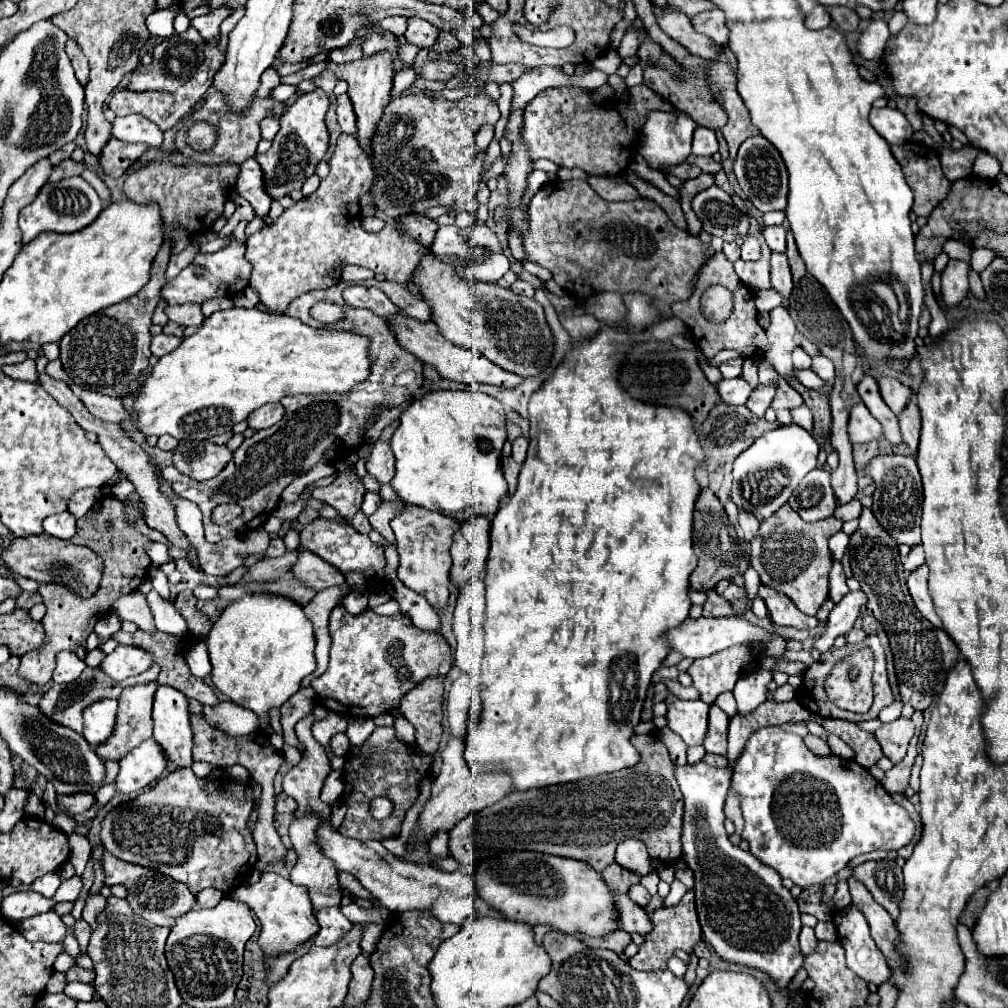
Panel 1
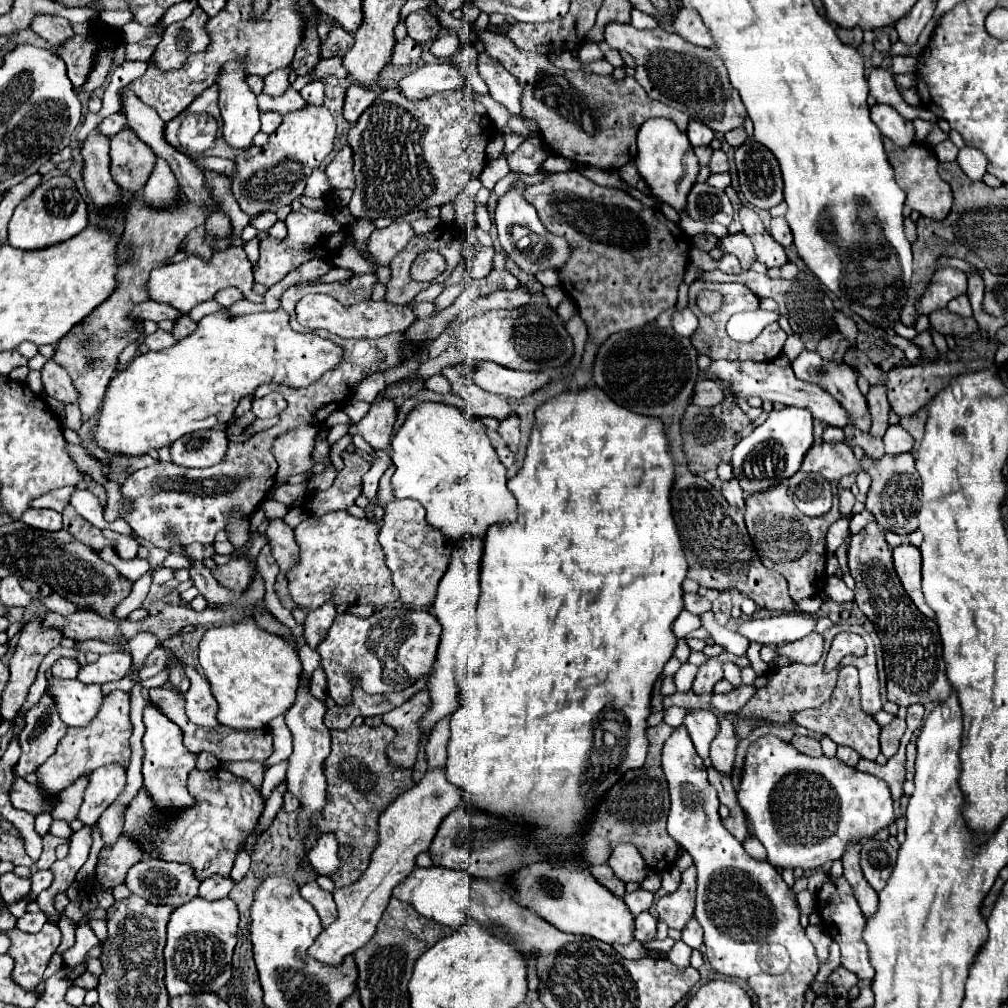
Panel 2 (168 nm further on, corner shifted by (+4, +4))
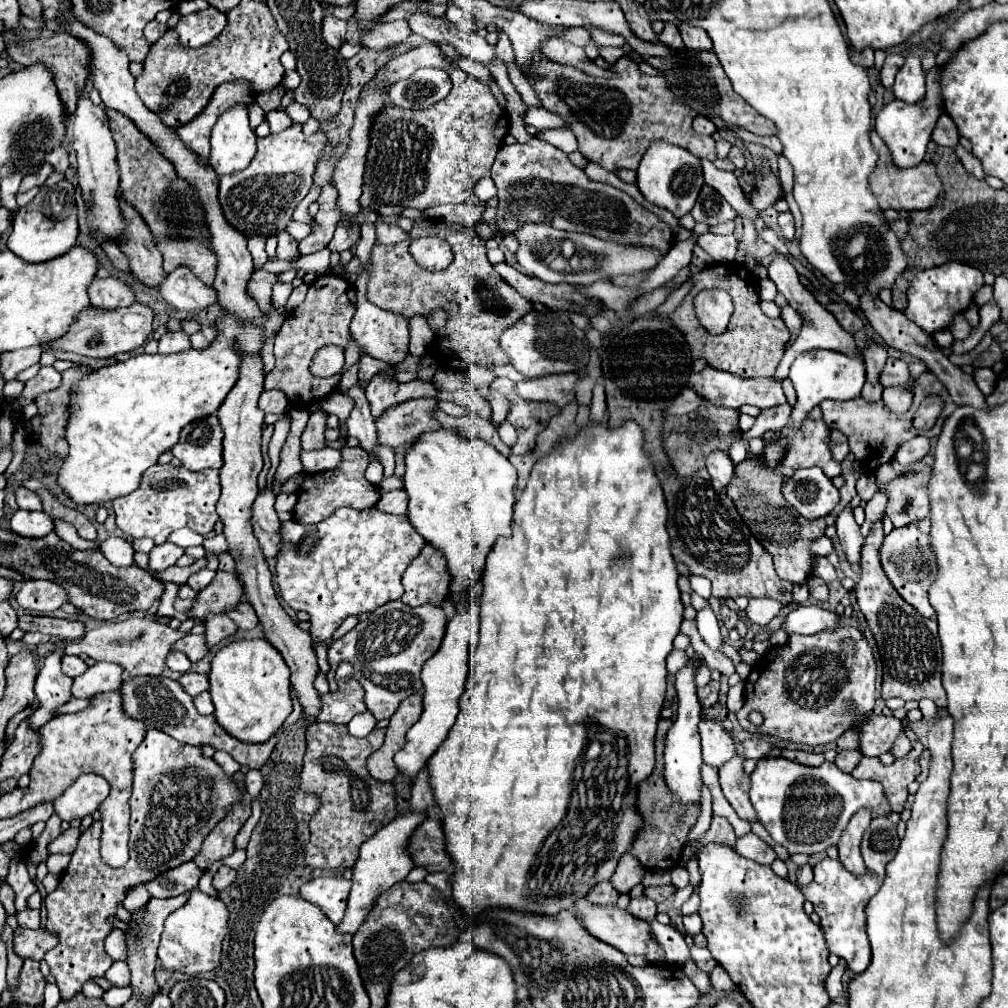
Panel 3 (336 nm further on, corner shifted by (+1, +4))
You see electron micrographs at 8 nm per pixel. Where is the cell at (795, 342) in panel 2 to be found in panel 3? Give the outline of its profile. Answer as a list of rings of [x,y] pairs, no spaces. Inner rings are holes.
[[[783,305],[783,307],[779,307],[779,311],[781,311],[781,319],[785,321],[785,325],[787,325],[787,329],[791,331],[791,335],[795,337],[795,335],[799,335],[799,327],[801,327],[801,317],[797,315],[797,311],[793,311],[793,307],[789,307],[789,305]]]

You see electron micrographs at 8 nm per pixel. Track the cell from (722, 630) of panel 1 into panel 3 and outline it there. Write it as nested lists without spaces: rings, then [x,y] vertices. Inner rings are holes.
[[[801,605],[787,615],[781,627],[787,633],[811,635],[823,629],[835,629],[837,623],[839,623],[839,615],[835,611],[821,609],[819,605]]]

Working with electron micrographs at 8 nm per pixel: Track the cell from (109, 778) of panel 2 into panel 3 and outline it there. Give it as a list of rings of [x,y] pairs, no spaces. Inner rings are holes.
[[[81,775],[53,801],[53,811],[61,821],[83,819],[103,803],[105,795],[109,795],[109,785],[105,779],[99,775]]]

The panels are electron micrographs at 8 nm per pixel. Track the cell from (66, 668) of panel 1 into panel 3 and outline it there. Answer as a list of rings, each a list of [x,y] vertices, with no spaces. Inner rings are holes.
[[[71,655],[63,657],[63,673],[65,675],[75,677],[75,675],[81,675],[85,669],[87,669],[87,665],[81,657],[71,657]]]

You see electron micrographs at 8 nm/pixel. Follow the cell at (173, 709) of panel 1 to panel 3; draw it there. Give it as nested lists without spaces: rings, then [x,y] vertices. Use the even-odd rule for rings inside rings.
[[[147,729],[143,743],[133,753],[129,861],[117,869],[103,863],[99,855],[101,823],[93,821],[91,827],[83,831],[57,889],[45,897],[45,929],[53,933],[59,943],[49,949],[43,959],[61,989],[61,999],[73,997],[81,991],[85,981],[103,977],[113,965],[113,959],[103,949],[103,941],[113,931],[109,917],[123,905],[127,891],[139,883],[145,885],[153,881],[181,863],[193,861],[205,837],[225,819],[233,805],[241,803],[241,797],[235,779],[213,759],[203,757],[199,747],[187,747],[163,731]]]

